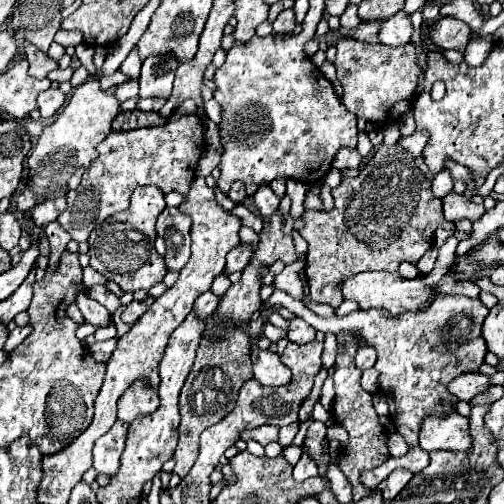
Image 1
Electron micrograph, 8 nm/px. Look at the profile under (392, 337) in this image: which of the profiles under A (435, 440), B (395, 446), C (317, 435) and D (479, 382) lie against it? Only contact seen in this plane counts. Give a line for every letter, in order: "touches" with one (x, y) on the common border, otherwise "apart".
A: touches (429, 415)
B: touches (404, 438)
C: apart
D: touches (457, 377)

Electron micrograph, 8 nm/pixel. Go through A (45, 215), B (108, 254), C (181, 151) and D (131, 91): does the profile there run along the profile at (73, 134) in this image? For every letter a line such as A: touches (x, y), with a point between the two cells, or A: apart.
A: touches (47, 199)
B: apart
C: touches (90, 163)
D: touches (114, 96)

